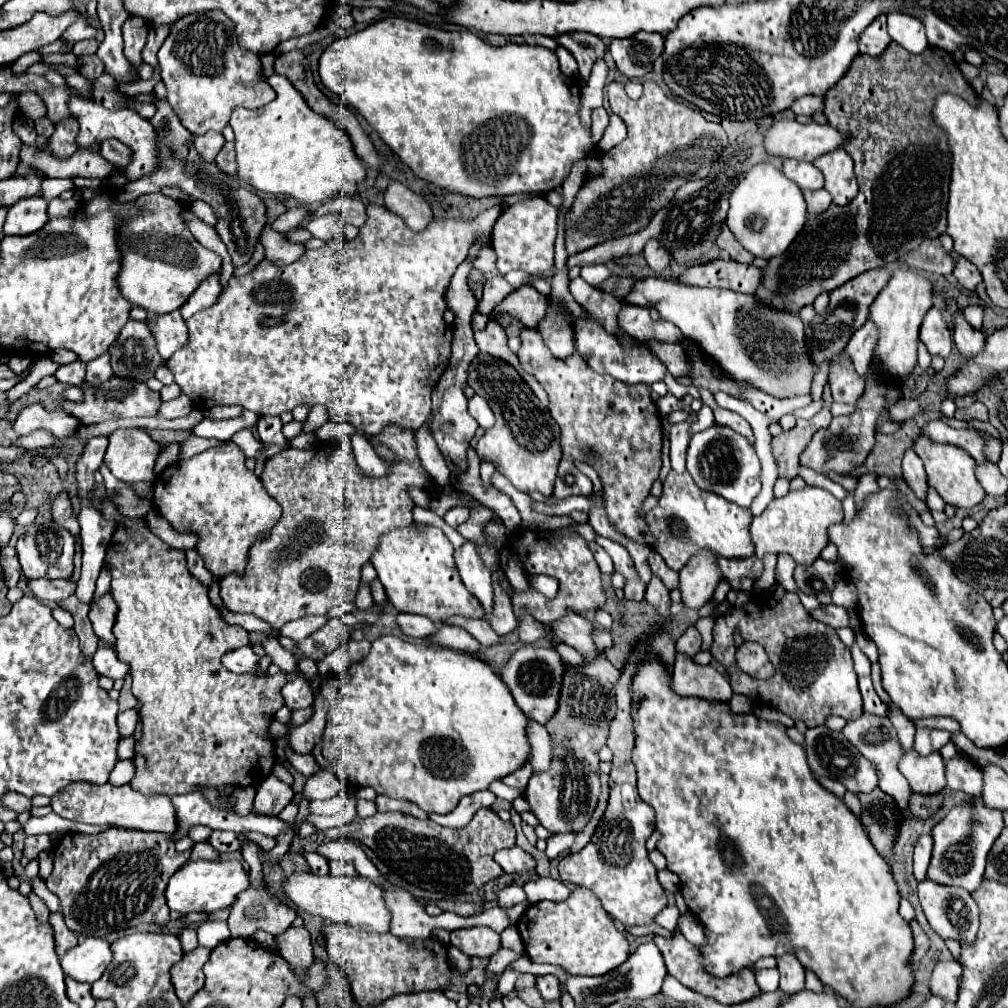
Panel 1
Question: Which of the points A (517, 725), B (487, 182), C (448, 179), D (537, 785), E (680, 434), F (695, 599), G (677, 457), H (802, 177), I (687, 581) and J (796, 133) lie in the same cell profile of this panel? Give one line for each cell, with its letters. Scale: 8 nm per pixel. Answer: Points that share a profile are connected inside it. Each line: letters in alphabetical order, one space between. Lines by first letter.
A
B C
D
E G
F I
H
J

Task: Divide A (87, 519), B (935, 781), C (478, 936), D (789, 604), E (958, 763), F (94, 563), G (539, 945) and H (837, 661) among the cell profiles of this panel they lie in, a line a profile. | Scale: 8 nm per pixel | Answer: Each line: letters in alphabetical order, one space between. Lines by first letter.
A F
B
C
D H
E
G

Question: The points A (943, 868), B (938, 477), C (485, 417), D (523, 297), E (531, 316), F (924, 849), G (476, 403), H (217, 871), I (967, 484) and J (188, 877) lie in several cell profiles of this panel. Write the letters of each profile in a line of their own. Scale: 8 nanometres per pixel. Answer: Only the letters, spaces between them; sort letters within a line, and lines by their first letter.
A
B I
C G
D E
F
H J

